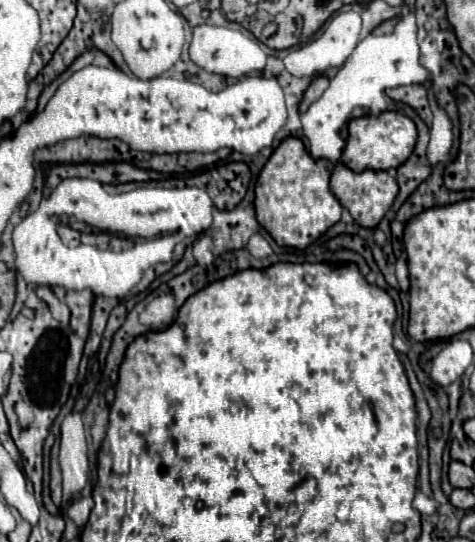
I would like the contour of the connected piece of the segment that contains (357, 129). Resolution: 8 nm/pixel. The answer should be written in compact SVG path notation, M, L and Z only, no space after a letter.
M384 111L378 117L366 115L366 117L352 119L348 123L348 139L340 161L356 173L364 169L386 171L390 167L400 167L410 157L414 143L416 143L416 125L406 115L398 111Z

